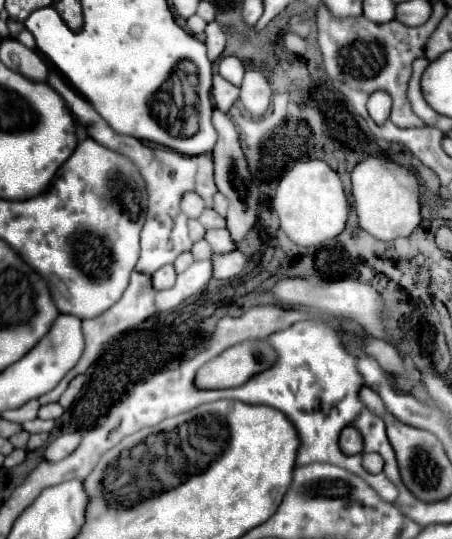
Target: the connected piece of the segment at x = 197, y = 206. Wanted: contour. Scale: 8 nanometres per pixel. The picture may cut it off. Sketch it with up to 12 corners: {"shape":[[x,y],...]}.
{"shape":[[195,192],[183,194],[181,210],[189,218],[203,212],[205,202]]}

